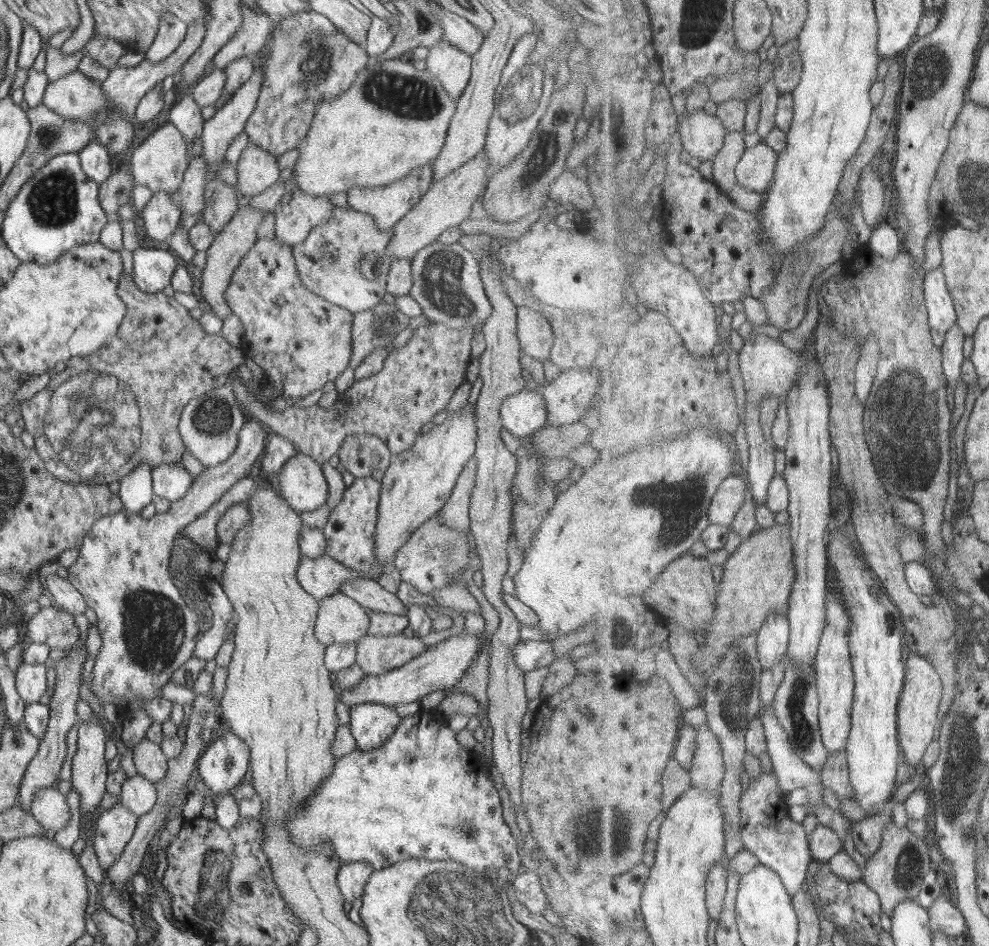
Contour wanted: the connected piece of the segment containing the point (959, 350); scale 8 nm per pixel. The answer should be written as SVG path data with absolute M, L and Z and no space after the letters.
M956 323L956 327L952 327L948 331L948 341L943 346L945 352L945 372L948 375L949 385L953 388L957 387L958 382L964 374L964 362L966 362L967 354L964 352L966 346L966 331L960 323Z

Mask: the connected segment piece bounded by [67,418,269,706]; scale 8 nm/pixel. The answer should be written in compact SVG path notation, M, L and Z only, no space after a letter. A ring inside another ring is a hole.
M253 418L245 422L238 436L236 451L224 463L202 471L187 489L186 495L172 503L168 512L144 519L138 513L123 510L101 517L84 536L78 548L78 558L68 569L67 579L82 594L85 604L97 614L97 629L102 645L95 658L93 677L88 687L102 706L115 704L116 698L120 702L141 698L142 706L146 705L150 699L162 696L160 690L172 680L172 673L193 656L194 647L199 641L198 614L184 603L170 576L170 550L186 526L208 511L234 484L254 471L254 463L265 450L268 433L260 420Z

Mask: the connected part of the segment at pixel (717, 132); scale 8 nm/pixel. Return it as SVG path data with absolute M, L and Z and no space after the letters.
M698 109L680 116L680 134L685 148L698 161L714 161L726 147L729 132L723 119L708 110Z

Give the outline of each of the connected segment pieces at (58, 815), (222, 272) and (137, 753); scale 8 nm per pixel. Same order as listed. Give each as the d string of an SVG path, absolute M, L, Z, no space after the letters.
M56 786L38 789L34 793L30 811L44 830L50 832L65 828L71 817L66 796L58 791Z
M245 199L247 203L243 203L237 209L235 215L226 224L226 227L220 231L220 234L215 236L212 244L207 251L206 265L202 273L202 300L212 308L215 316L224 320L231 314L231 308L228 306L228 301L224 299L224 292L230 284L233 272L241 259L253 248L257 241L257 228L264 221L266 215L270 211L255 210L250 206L250 199Z
M145 739L134 748L133 761L138 775L157 784L167 774L168 758L161 744Z

